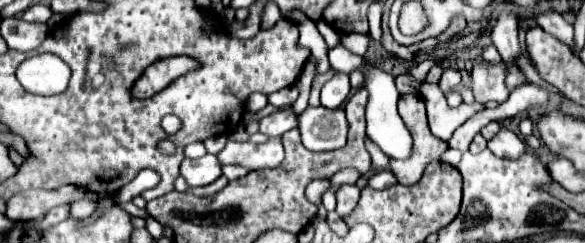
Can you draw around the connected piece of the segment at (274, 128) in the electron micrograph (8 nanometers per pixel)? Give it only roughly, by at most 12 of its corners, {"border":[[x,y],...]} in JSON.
{"border":[[290,106],[260,120],[260,132],[282,136],[298,126]]}

